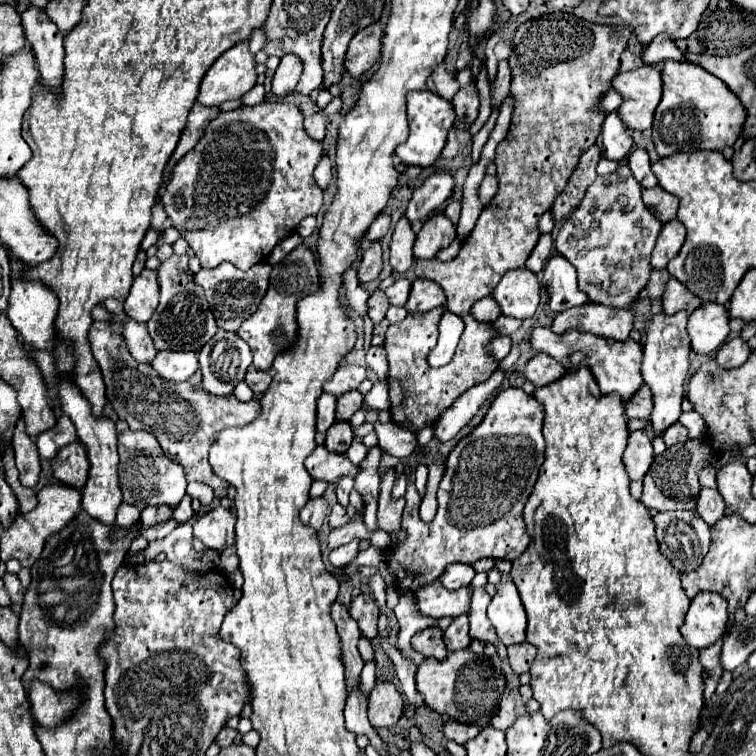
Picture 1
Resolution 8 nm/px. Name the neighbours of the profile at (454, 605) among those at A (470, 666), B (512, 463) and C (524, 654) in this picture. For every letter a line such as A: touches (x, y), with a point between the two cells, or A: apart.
A: apart
B: touches (425, 585)
C: apart

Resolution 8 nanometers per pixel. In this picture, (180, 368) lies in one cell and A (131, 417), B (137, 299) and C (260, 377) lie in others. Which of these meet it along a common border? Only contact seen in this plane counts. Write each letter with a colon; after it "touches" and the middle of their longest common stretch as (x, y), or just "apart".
A: touches (171, 380)
B: apart
C: apart

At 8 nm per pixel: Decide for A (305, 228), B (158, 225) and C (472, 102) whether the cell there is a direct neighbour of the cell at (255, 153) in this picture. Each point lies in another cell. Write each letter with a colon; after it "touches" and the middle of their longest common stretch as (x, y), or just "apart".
A: touches (302, 219)
B: touches (164, 209)
C: apart

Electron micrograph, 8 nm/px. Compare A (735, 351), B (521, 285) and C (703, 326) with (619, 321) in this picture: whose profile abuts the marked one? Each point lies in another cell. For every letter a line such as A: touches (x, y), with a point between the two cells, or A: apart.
A: apart
B: apart
C: apart

